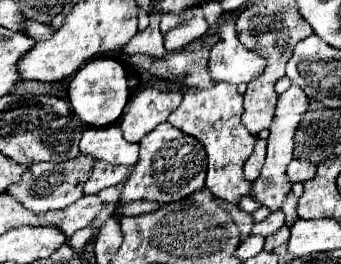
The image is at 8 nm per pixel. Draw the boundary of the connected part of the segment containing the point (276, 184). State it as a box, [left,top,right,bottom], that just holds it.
[252,85,308,211]

